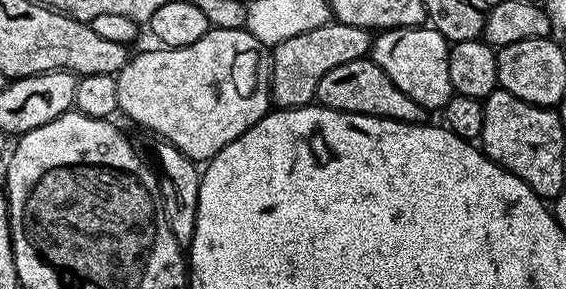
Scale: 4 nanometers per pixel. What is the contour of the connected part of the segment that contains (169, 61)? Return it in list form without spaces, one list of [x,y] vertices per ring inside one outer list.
[[[242,27],[240,29],[209,28],[203,39],[187,47],[153,47],[146,53],[134,52],[129,61],[115,75],[119,87],[119,110],[126,113],[137,125],[158,133],[158,138],[174,145],[183,155],[198,163],[209,162],[216,153],[223,151],[227,143],[239,139],[271,109],[269,75],[271,53],[255,35]]]

